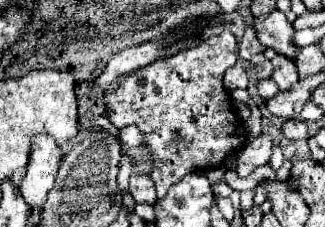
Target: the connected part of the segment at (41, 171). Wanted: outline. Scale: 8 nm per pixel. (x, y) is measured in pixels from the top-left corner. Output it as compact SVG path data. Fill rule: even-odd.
M37 134L31 142L31 160L27 164L27 174L21 182L23 198L33 210L43 210L47 192L53 188L63 152L57 146L55 138L49 134Z

